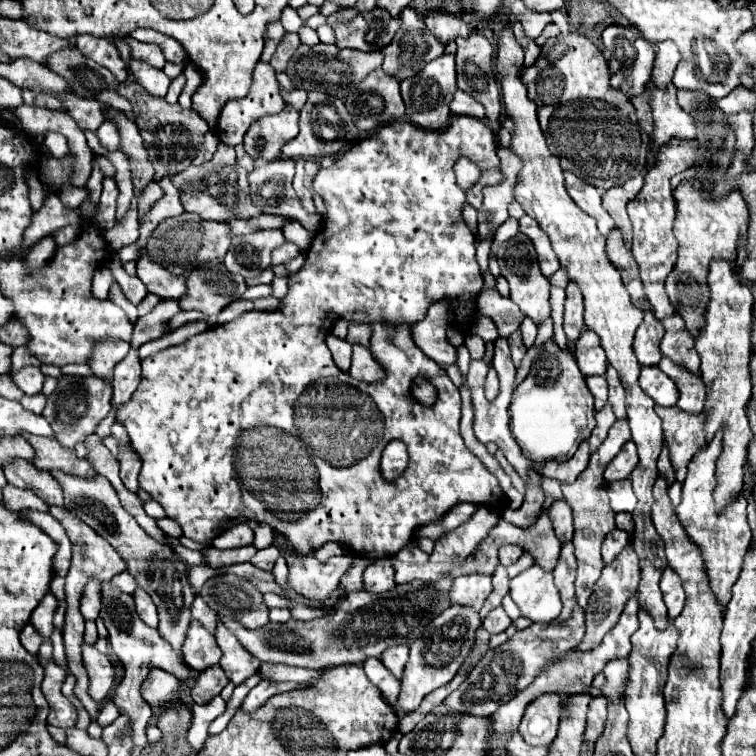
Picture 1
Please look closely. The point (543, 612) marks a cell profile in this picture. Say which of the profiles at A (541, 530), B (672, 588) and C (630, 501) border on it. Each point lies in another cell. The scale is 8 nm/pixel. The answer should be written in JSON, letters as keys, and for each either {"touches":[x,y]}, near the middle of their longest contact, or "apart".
{"A":{"touches":[543,568]},"B":"apart","C":"apart"}

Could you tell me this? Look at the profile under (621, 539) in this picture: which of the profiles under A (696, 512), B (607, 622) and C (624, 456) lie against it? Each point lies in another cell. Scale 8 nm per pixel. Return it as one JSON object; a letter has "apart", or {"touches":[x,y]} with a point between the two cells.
{"A":"apart","B":{"touches":[618,553]},"C":"apart"}

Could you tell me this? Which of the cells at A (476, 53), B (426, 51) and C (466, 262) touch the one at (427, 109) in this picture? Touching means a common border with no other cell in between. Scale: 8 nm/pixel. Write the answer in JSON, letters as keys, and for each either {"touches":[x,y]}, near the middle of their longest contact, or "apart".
{"A":{"touches":[455,71]},"B":{"touches":[422,67]},"C":{"touches":[429,129]}}

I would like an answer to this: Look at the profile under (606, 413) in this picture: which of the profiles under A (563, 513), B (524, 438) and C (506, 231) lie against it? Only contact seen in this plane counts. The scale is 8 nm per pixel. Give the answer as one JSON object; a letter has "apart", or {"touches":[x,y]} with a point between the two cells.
{"A":"apart","B":{"touches":[594,426]},"C":"apart"}

